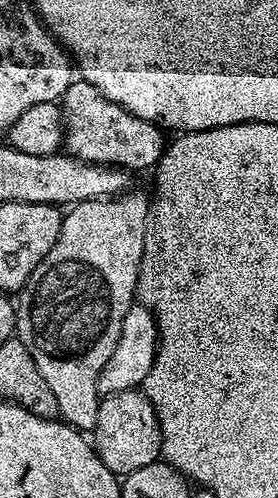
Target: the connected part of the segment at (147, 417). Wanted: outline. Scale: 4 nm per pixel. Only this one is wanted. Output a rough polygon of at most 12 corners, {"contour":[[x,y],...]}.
{"contour":[[135,389],[99,402],[94,452],[125,477],[162,459],[156,409]]}

